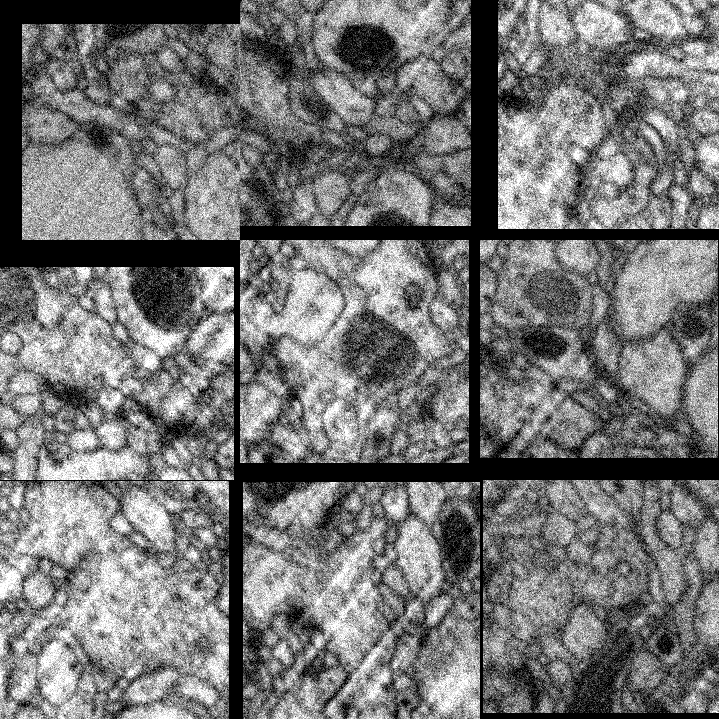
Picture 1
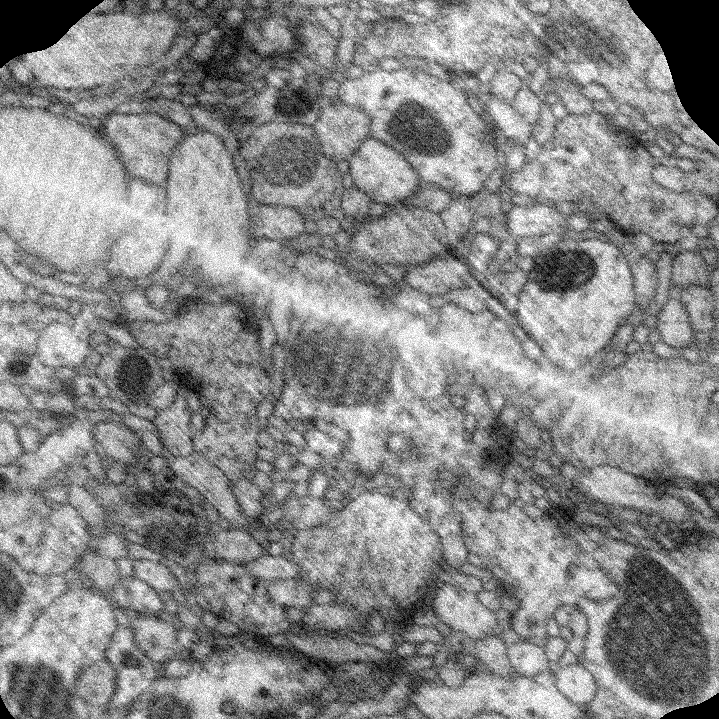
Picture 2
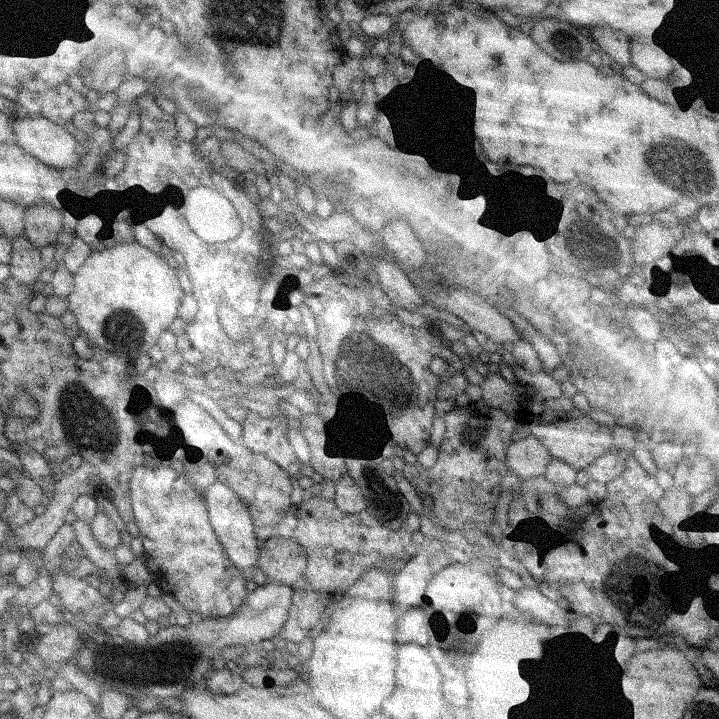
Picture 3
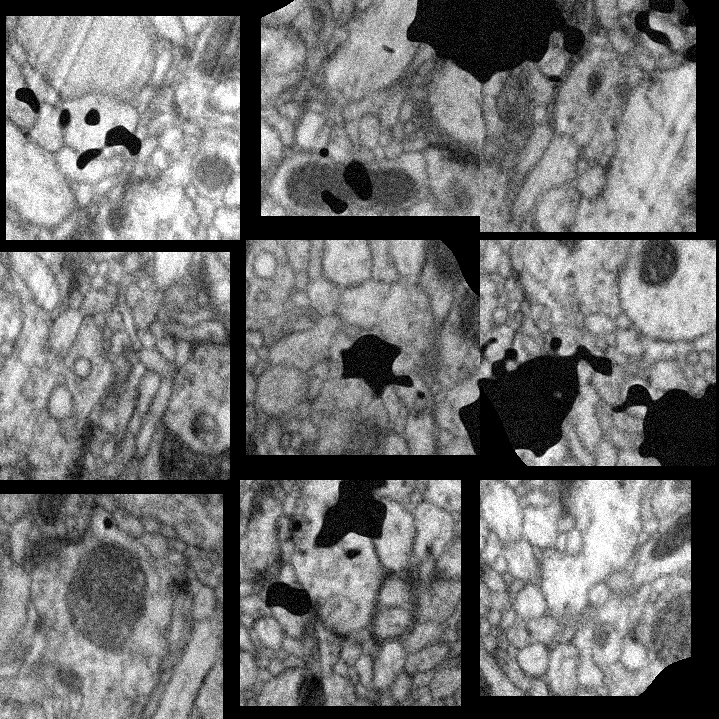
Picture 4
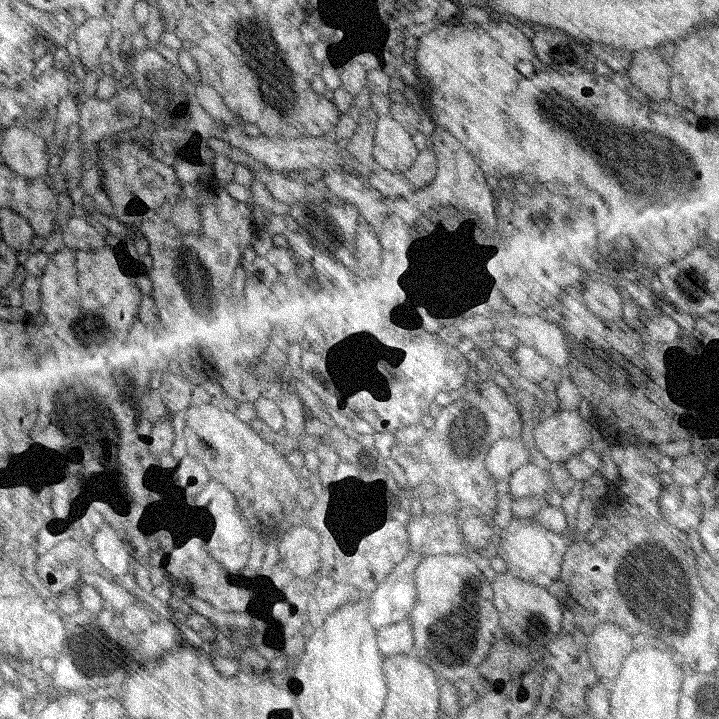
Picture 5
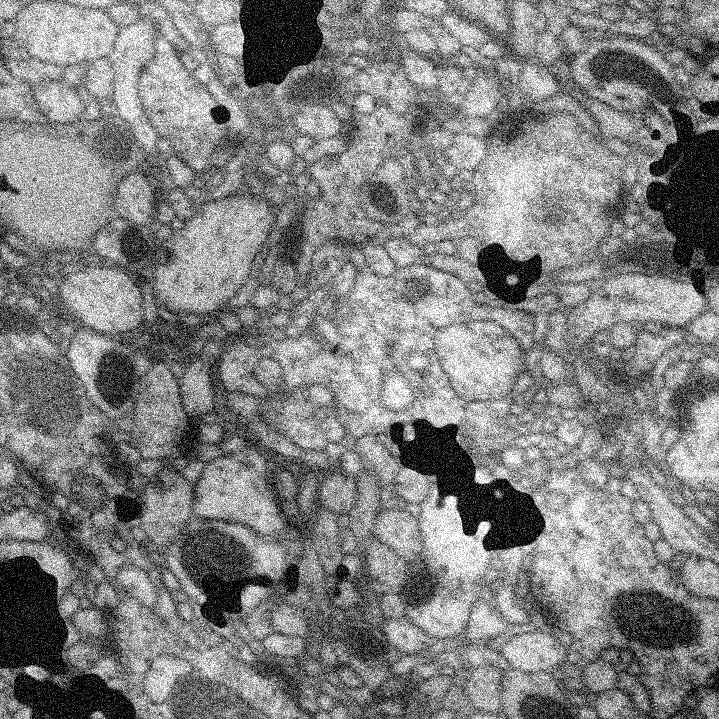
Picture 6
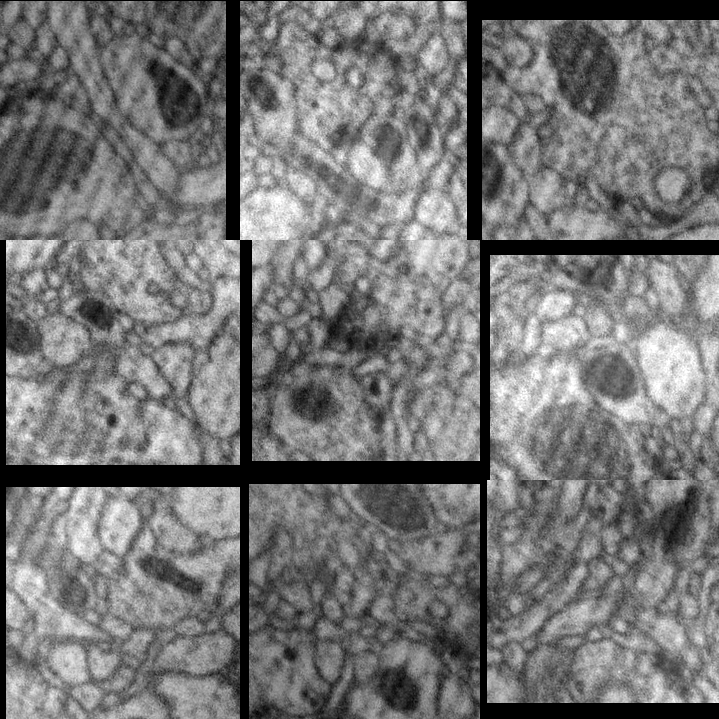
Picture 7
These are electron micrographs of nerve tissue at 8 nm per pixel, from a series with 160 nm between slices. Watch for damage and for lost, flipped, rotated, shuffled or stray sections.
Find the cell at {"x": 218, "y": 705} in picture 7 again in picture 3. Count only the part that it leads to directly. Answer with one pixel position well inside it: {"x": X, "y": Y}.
{"x": 228, "y": 515}

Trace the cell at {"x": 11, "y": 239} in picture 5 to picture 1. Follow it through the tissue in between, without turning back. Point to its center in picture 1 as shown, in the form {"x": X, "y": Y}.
{"x": 22, "y": 686}

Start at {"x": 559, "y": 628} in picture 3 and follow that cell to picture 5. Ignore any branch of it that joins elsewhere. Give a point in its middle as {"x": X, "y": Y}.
{"x": 529, "y": 616}

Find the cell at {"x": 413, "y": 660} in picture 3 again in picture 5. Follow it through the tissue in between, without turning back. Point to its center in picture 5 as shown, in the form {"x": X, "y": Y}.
{"x": 412, "y": 705}

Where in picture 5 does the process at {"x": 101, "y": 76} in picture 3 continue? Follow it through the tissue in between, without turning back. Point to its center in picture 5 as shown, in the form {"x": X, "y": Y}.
{"x": 91, "y": 37}

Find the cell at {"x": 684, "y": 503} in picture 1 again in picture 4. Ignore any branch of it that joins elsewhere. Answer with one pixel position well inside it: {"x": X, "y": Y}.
{"x": 418, "y": 434}

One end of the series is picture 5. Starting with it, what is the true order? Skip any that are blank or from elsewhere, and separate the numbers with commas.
5, 3, 4, 2, 1, 6, 7

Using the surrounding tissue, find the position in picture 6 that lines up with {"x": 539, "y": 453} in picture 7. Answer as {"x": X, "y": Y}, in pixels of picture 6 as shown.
{"x": 40, "y": 429}

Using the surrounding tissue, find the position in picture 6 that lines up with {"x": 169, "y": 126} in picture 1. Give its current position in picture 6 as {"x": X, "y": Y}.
{"x": 136, "y": 93}

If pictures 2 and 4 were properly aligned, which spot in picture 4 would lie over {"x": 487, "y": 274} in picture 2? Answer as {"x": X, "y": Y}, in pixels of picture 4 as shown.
{"x": 448, "y": 676}

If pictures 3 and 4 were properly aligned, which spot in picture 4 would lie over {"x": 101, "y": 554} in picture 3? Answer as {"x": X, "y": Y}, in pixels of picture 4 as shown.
{"x": 252, "y": 568}

